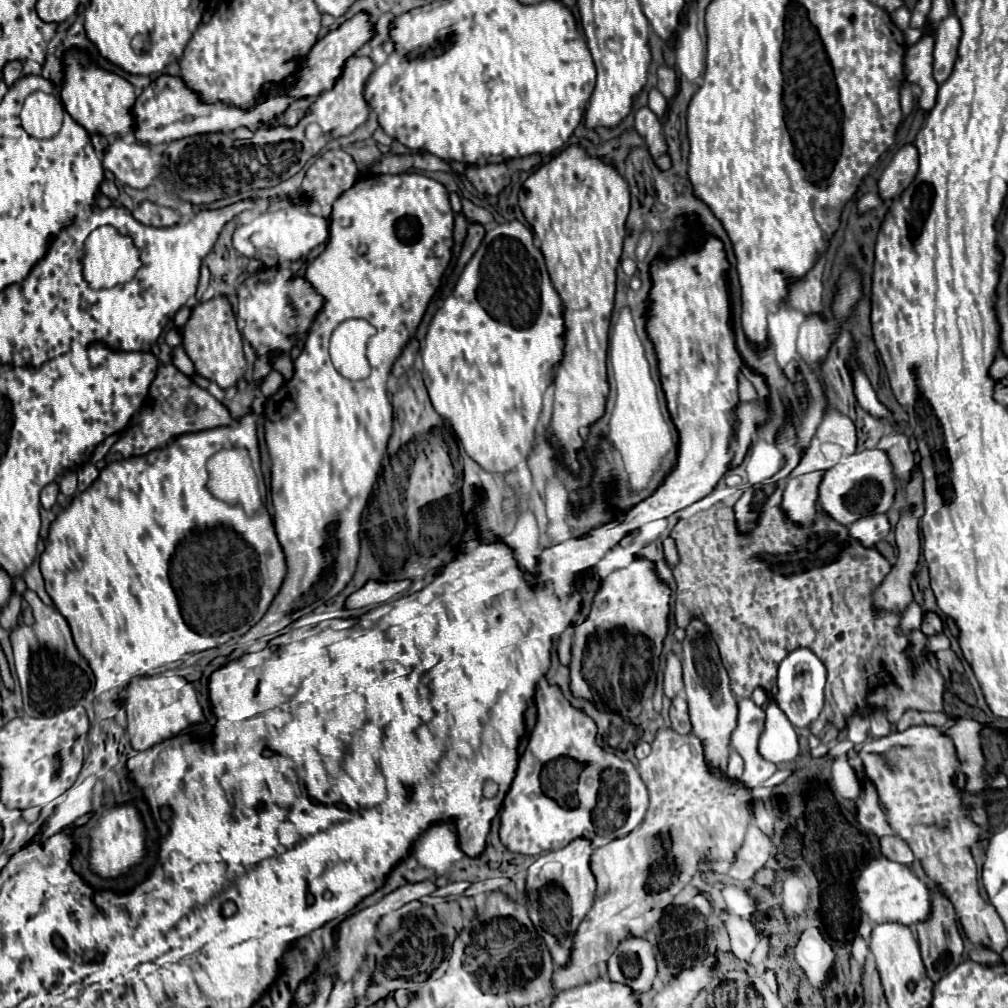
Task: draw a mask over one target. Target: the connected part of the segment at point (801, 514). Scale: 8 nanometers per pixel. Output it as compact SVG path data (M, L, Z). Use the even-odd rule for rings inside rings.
M812 471L808 475L788 477L788 485L782 497L782 509L792 521L800 525L812 525L822 475L824 471Z

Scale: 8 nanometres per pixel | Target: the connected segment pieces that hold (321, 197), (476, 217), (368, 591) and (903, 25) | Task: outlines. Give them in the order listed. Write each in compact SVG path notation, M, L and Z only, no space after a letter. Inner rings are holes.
M346 153L320 155L306 171L302 183L302 193L306 199L310 199L308 211L324 217L330 223L332 203L356 183L358 175L360 171L350 155Z
M462 198L462 211L464 211L464 217L468 219L468 223L480 223L480 225L488 225L494 221L492 213L486 211L484 207L478 207L474 205L472 201Z
M368 581L362 589L358 589L356 593L352 593L346 599L346 609L360 609L360 607L368 607L374 603L382 603L386 599L390 599L392 595L400 593L406 587L406 583L376 583L376 581Z
M901 7L891 14L891 18L901 31L905 31L910 25L911 13L906 7Z

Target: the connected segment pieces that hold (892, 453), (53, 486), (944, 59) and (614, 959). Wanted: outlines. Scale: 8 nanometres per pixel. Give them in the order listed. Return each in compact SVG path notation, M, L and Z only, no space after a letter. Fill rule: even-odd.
M896 433L884 435L878 441L878 449L884 449L888 453L896 475L902 479L902 483L906 483L910 479L910 471L914 467L914 455L910 451L906 435L896 435Z
M54 481L54 483L50 483L48 487L44 487L44 491L40 493L40 503L44 505L44 509L50 509L50 507L56 503L58 491L60 491L60 487L58 487L58 483L56 483L56 481Z
M948 15L946 19L942 19L936 33L934 33L934 39L936 39L936 45L934 45L934 79L938 85L942 85L948 79L948 75L952 73L960 35L962 35L962 29L960 29L960 21L956 15Z
M632 937L622 941L608 961L610 981L624 983L634 995L646 993L656 977L656 959L646 939Z

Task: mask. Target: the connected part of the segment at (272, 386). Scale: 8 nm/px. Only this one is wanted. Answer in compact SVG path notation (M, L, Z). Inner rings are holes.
M272 369L270 371L270 375L262 381L262 387L260 387L260 391L262 391L262 395L264 397L270 397L270 395L274 395L278 389L280 389L280 385L283 385L284 377L280 371L276 371L276 369Z

